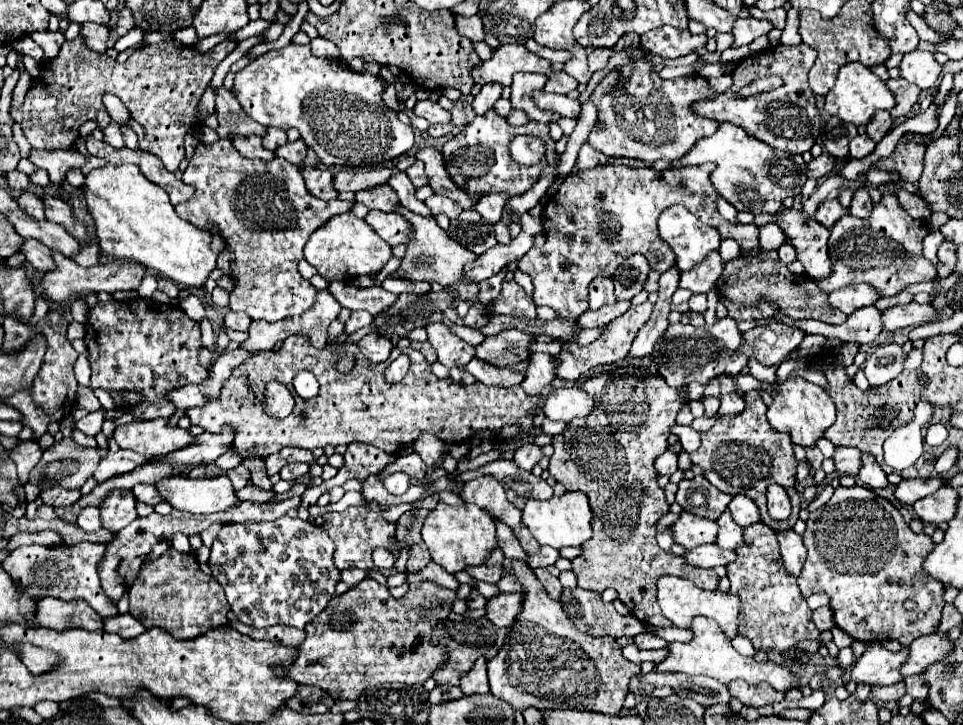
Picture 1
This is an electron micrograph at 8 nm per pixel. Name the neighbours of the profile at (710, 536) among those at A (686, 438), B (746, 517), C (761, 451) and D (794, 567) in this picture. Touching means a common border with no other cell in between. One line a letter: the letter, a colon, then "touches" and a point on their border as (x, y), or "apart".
A: apart
B: apart
C: apart
D: apart

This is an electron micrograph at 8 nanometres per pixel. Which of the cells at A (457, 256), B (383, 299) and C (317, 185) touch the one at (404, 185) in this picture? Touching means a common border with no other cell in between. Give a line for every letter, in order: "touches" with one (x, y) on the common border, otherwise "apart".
A: touches (414, 212)
B: apart
C: apart

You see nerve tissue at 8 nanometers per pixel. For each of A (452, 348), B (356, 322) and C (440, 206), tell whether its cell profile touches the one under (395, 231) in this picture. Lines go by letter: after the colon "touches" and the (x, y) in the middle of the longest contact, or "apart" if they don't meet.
A: apart
B: apart
C: apart

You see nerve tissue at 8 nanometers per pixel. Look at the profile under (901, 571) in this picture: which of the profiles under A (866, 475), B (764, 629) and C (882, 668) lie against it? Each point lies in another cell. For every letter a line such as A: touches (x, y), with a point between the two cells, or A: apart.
A: touches (865, 487)
B: touches (799, 588)
C: touches (874, 641)

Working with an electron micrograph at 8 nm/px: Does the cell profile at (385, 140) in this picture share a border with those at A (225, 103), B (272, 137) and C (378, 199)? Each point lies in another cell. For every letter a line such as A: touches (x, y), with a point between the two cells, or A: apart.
A: touches (247, 113)
B: touches (277, 127)
C: apart

